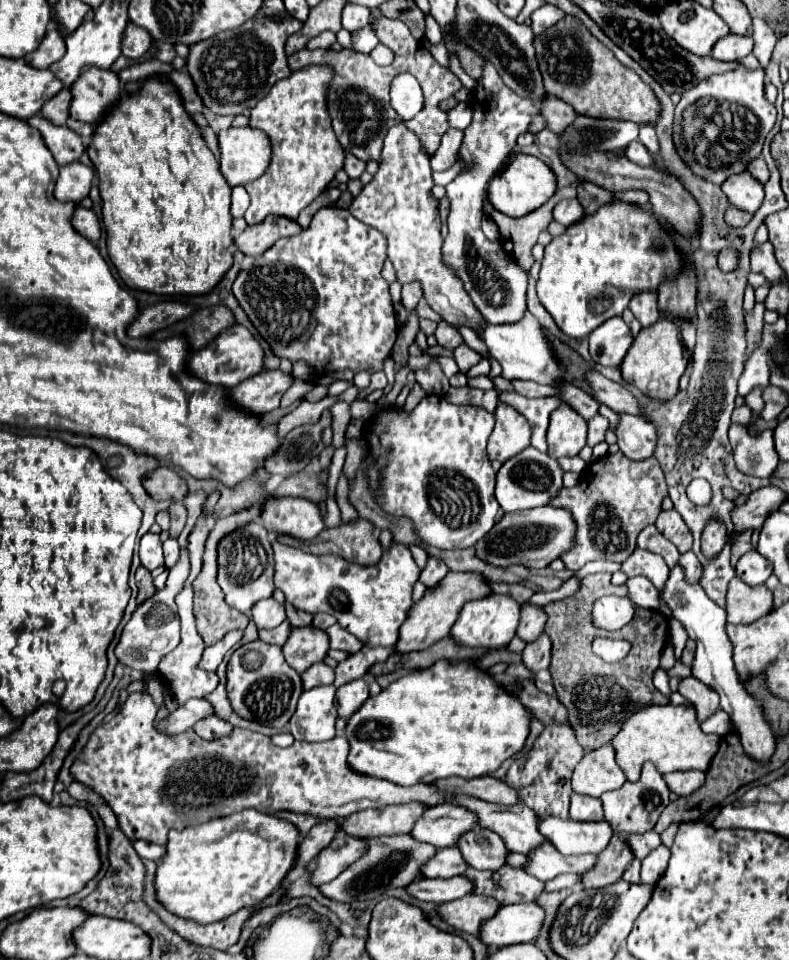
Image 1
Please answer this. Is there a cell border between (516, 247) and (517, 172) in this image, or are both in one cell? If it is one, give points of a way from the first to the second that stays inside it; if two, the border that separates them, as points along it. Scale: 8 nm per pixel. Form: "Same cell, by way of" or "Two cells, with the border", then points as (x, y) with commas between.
Two cells, with the border (486, 200), (498, 212), (504, 213), (506, 216), (519, 218), (532, 214), (534, 210), (543, 206), (557, 189)

